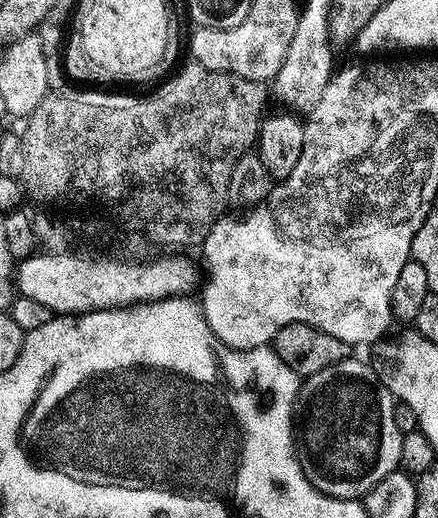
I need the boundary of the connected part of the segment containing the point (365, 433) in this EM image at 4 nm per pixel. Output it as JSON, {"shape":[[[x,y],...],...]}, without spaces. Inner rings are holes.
{"shape":[[[345,360],[330,368],[322,368],[322,372],[303,379],[298,395],[298,425],[294,437],[300,467],[319,494],[360,500],[370,488],[374,488],[374,484],[400,466],[404,435],[394,424],[396,402],[392,394],[383,386],[367,361],[352,361]]]}

